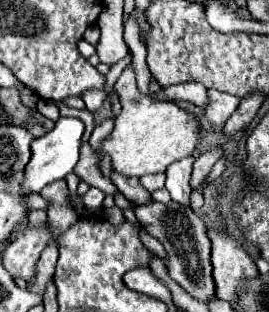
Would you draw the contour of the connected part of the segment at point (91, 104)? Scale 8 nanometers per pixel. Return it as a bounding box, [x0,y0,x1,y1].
[81,90,107,112]

